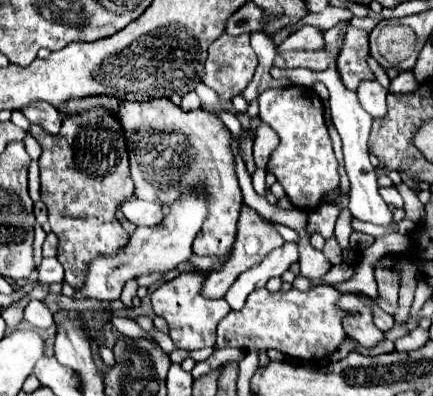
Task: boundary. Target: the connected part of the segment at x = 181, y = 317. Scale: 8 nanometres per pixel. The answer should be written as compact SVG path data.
M198 271L180 273L176 279L162 283L152 295L154 315L166 319L174 345L180 349L186 349L186 351L214 345L216 343L216 325L220 323L222 317L226 317L230 313L230 307L224 299L212 301L212 299L202 297L204 281L206 281L206 275L202 275Z

